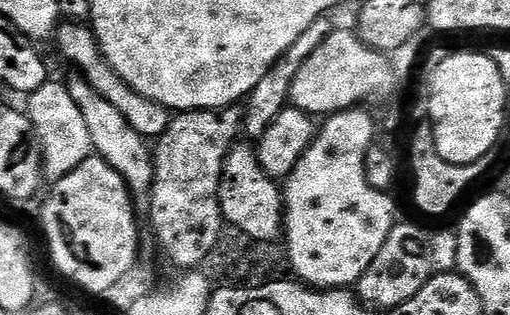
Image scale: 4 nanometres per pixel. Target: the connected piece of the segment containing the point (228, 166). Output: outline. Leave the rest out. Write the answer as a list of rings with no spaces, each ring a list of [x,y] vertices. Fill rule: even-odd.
[[[235,144],[222,166],[222,185],[218,189],[218,202],[222,205],[222,216],[227,226],[244,231],[244,235],[252,235],[252,239],[277,242],[284,233],[284,193],[279,182],[270,177],[260,167],[255,146]]]

